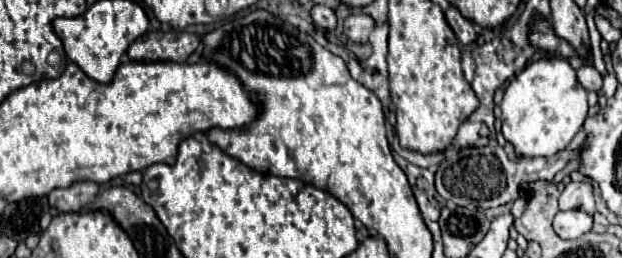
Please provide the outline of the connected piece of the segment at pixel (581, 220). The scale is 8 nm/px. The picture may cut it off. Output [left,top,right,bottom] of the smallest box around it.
[554,210,592,240]

